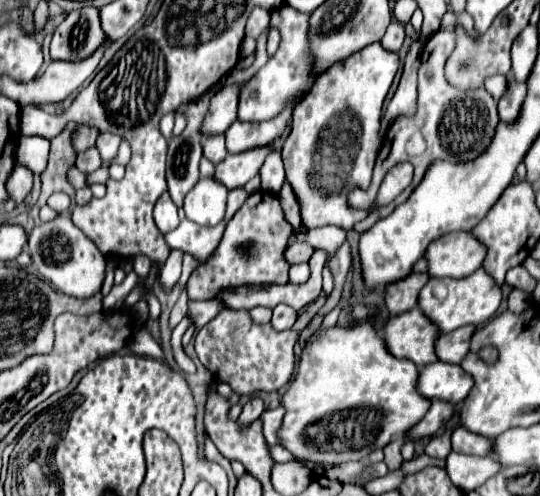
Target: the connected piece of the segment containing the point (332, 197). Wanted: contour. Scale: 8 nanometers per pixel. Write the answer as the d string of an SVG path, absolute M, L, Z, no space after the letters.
M372 43L364 47L360 53L348 57L340 65L334 65L316 79L314 87L306 93L304 101L296 107L296 117L292 117L292 131L282 147L282 159L286 169L286 179L290 181L300 205L302 205L302 221L308 229L336 225L340 229L352 229L354 223L362 221L368 211L366 209L352 209L346 203L348 189L354 185L368 187L372 181L372 169L382 145L380 135L380 117L382 117L382 103L392 85L392 79L398 71L400 57L384 49L380 43Z

